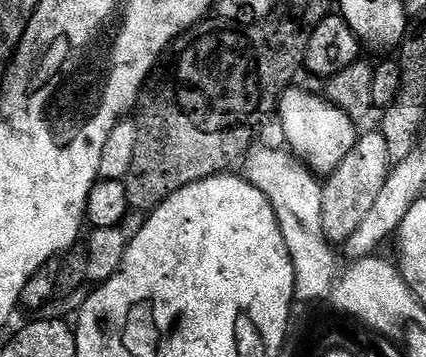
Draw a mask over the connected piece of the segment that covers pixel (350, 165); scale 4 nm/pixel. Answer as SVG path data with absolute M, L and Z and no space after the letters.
M373 130L368 136L360 135L356 139L353 151L326 177L327 184L325 180L322 185L321 214L328 241L344 242L348 239L360 220L372 209L392 167L388 143L379 130Z

